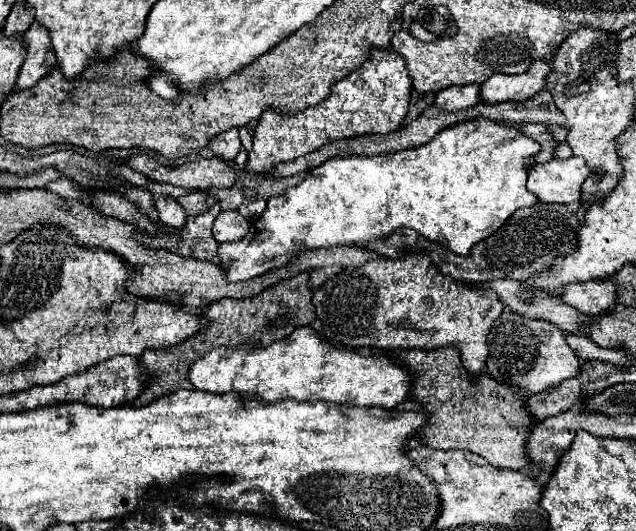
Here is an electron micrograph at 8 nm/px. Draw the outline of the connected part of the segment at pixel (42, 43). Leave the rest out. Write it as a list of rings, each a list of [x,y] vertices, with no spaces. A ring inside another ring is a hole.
[[[36,21],[24,33],[22,45],[26,49],[26,59],[24,59],[24,65],[20,69],[16,87],[26,91],[26,89],[34,87],[56,65],[56,59],[52,55],[48,31],[44,31]]]

